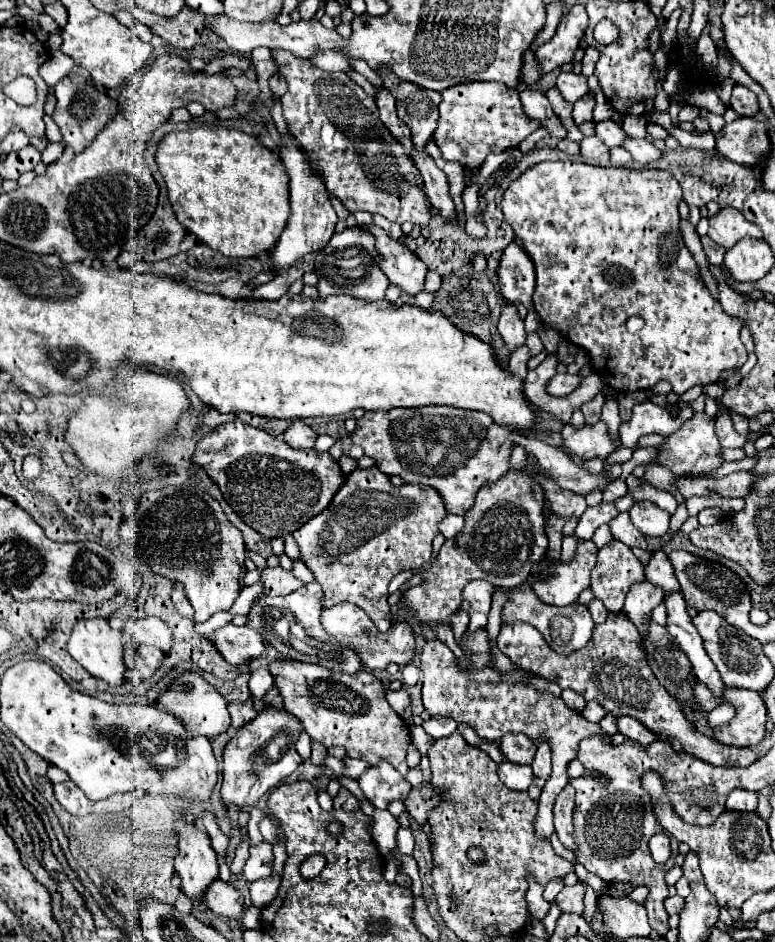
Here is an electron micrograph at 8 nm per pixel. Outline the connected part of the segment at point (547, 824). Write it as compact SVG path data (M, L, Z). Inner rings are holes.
M426 642L420 654L422 660L422 702L424 710L430 716L448 716L456 722L468 724L476 730L476 734L490 742L500 742L502 736L514 732L514 734L526 734L534 742L544 740L550 746L552 752L552 776L542 788L540 794L540 808L538 818L534 822L540 838L550 838L554 832L552 824L552 804L554 798L562 792L562 788L568 782L568 770L566 766L570 760L578 754L578 744L584 738L600 736L606 744L612 744L612 736L606 734L598 724L588 722L580 712L570 710L562 698L552 696L550 692L540 692L528 684L522 686L478 686L474 682L466 682L462 678L462 672L456 668L454 654L448 646L442 642Z

